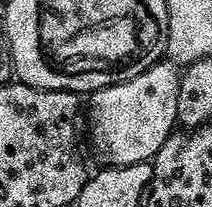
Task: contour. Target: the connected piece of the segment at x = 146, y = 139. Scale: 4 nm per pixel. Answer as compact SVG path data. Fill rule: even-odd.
M161 63L126 83L91 94L92 110L87 110L86 125L92 128L97 155L105 157L112 167L155 162L162 147L177 132L179 90L180 73L171 64Z

